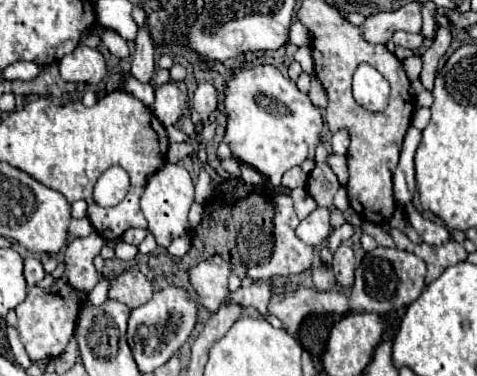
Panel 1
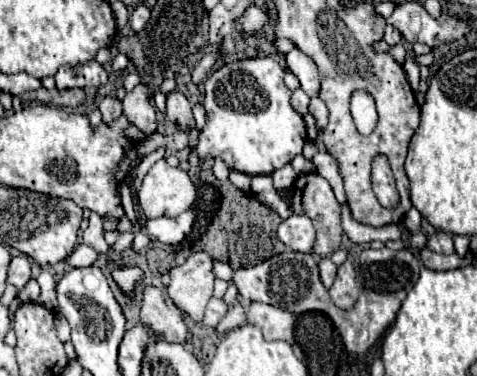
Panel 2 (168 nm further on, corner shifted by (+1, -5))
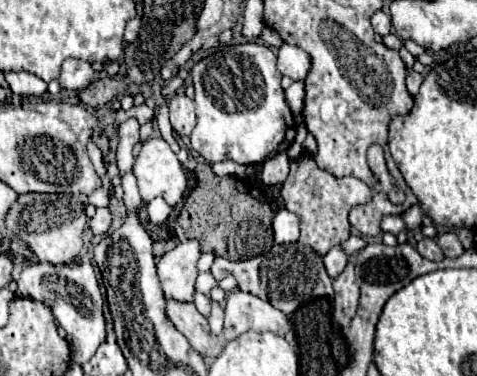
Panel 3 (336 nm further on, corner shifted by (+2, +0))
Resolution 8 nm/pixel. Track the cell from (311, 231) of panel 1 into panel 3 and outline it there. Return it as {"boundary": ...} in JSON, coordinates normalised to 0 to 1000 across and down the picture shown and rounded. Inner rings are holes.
{"boundary":[[[585,556],[572,582],[577,646],[618,646],[627,636],[627,582],[602,556]]]}

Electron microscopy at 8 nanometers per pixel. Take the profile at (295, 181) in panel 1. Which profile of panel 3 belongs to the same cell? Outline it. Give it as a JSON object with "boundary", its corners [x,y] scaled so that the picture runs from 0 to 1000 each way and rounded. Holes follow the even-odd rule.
{"boundary":[[[585,402],[572,423],[551,434],[547,481],[556,492],[589,492],[606,465],[606,418],[597,402]]]}

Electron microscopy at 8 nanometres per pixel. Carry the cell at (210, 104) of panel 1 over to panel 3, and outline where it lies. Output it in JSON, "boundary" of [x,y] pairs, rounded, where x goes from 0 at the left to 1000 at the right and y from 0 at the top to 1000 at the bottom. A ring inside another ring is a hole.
{"boundary":[[[321,529],[312,545],[308,545],[308,572],[312,572],[312,588],[325,593],[325,598],[342,598],[354,588],[354,572],[358,572],[358,551],[338,529]]]}

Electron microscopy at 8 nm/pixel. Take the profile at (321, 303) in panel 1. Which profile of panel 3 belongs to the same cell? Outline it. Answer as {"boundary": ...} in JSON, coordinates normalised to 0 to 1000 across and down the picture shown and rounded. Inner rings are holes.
{"boundary":[[[488,774],[476,790],[468,902],[484,907],[522,875],[543,886],[564,880],[593,896],[610,875],[610,859],[602,838],[577,822],[564,801],[551,801],[526,779]]]}

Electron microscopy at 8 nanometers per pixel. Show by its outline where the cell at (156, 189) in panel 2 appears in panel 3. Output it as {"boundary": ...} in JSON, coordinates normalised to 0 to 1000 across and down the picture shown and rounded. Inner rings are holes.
{"boundary":[[[317,364],[300,380],[279,460],[291,481],[296,529],[304,540],[342,524],[363,551],[384,529],[392,465],[346,370]]]}

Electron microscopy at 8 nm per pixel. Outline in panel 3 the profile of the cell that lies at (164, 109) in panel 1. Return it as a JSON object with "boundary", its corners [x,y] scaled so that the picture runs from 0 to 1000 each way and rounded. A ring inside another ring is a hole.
{"boundary":[[[375,237],[363,258],[350,263],[354,274],[354,306],[358,306],[358,338],[375,359],[396,359],[409,338],[409,279],[405,263],[388,253],[384,237]]]}

